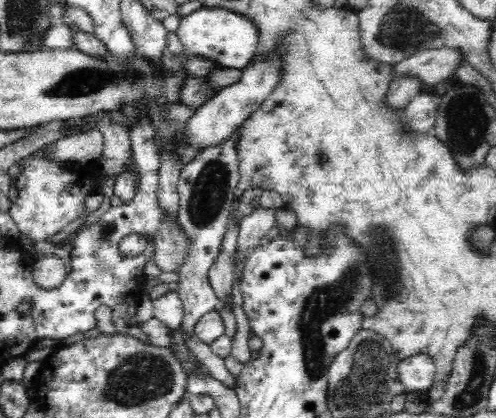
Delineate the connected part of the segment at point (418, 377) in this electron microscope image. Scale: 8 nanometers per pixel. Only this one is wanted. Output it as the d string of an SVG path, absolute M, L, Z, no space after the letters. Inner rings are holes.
M425 355L411 356L400 362L397 377L405 392L426 391L431 384L436 368Z

